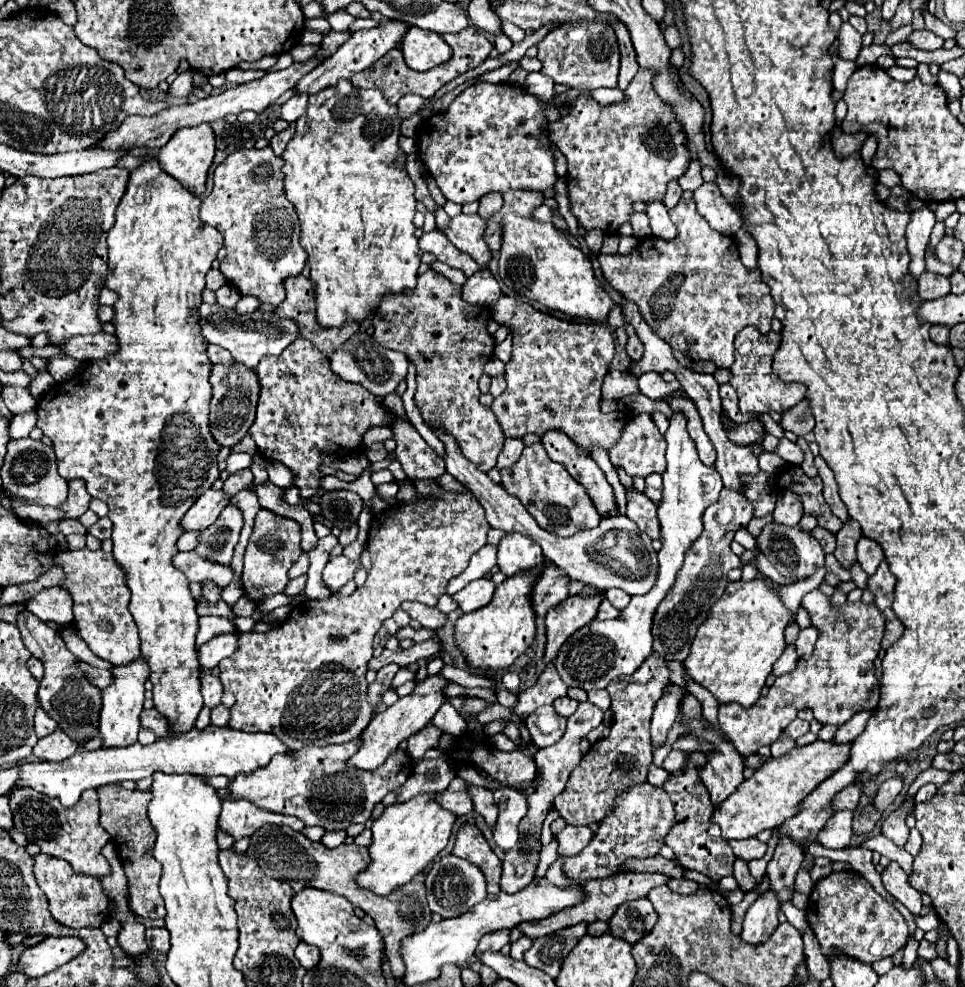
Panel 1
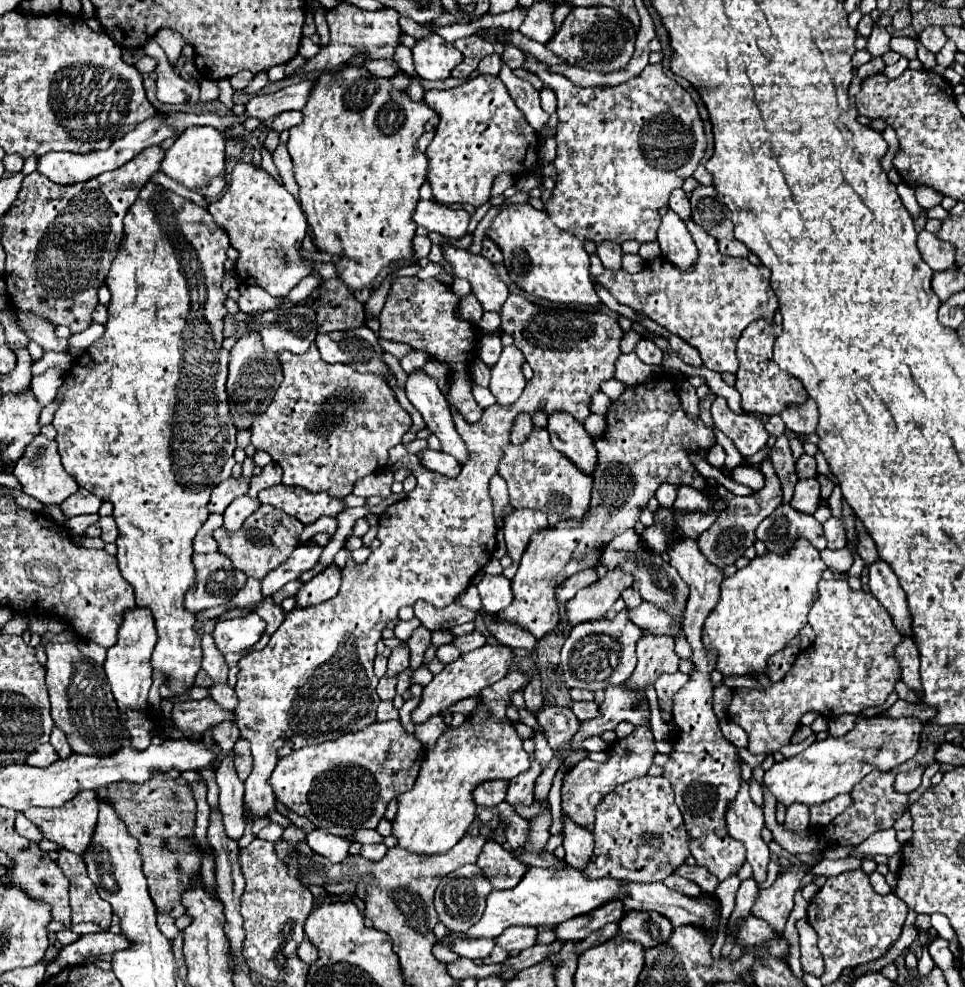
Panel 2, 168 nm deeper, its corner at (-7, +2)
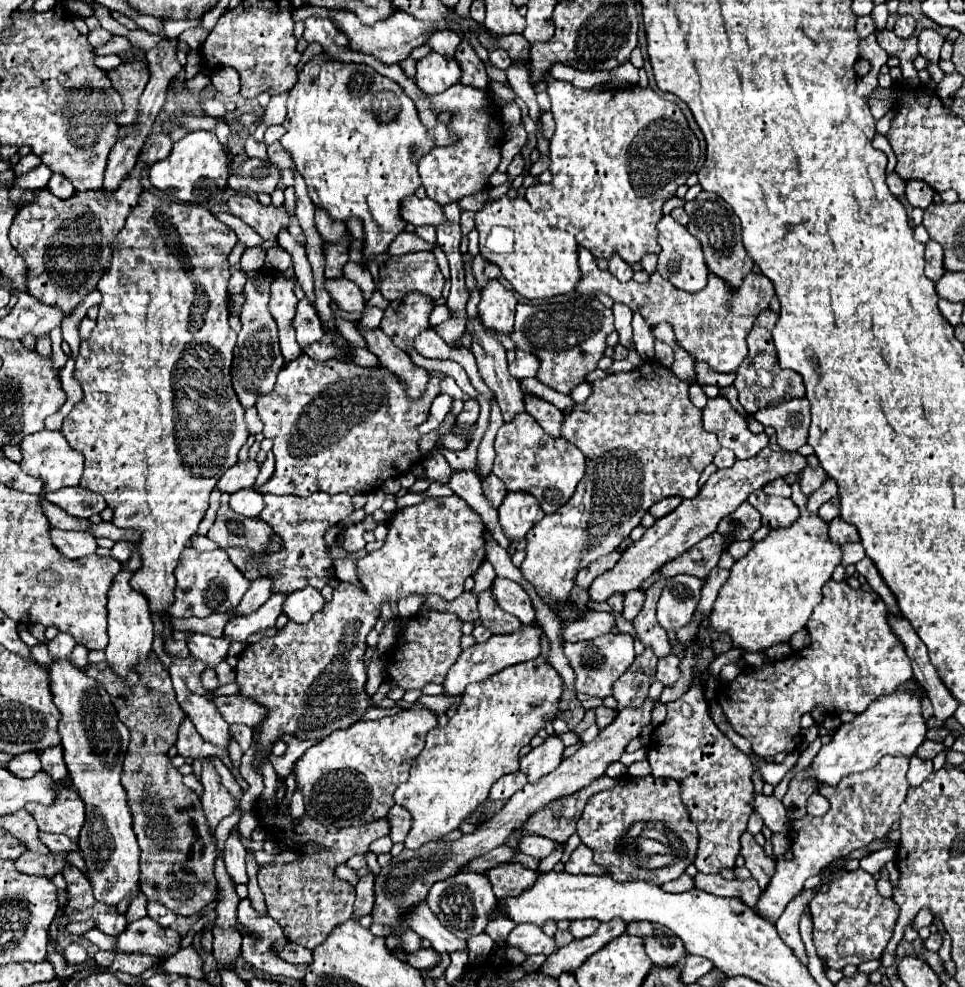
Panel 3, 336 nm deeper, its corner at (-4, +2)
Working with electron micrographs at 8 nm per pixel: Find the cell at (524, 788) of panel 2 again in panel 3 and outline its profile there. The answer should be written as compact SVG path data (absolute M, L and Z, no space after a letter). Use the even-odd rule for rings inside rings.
M549 736L541 746L531 748L527 756L519 760L519 770L527 774L531 784L537 784L547 772L555 770L563 758L563 742L555 736Z

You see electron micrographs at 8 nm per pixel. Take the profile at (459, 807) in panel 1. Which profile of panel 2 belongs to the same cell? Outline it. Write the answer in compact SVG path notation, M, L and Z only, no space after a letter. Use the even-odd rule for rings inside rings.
M490 780L474 790L474 800L478 806L494 808L506 800L506 790L508 790L508 780Z

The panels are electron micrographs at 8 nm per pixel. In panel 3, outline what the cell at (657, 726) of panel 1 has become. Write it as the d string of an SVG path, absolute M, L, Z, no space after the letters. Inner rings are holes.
M667 656L667 658L659 660L657 672L655 672L657 682L661 682L663 686L671 686L679 680L679 676L681 676L681 672L679 672L679 658L677 656Z

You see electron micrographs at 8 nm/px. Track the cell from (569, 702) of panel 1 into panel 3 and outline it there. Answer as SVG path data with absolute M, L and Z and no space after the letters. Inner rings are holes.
M605 706L593 708L593 712L595 712L595 724L597 724L599 728L605 728L605 726L609 726L609 724L613 722L613 718L617 716L617 714L615 714L615 710L611 710L611 708L605 708Z

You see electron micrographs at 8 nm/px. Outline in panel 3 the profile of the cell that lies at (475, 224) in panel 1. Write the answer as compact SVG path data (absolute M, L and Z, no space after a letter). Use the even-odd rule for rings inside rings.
M417 196L405 198L401 202L401 216L413 226L441 226L447 218L443 208L431 198L419 200Z

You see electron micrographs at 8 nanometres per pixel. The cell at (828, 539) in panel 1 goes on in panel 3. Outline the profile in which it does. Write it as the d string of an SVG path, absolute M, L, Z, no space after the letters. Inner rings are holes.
M833 518L833 520L829 522L829 540L841 546L841 544L845 544L845 542L857 542L857 540L859 540L859 534L857 534L857 530L855 530L851 524L847 524L845 520Z

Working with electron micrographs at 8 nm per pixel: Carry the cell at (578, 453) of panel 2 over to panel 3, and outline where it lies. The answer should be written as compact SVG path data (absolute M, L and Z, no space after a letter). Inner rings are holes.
M525 396L525 402L527 402L527 412L539 422L539 426L551 438L559 438L561 436L561 426L563 426L565 414L559 408L555 408L553 404L549 404L545 400L539 400L539 398Z

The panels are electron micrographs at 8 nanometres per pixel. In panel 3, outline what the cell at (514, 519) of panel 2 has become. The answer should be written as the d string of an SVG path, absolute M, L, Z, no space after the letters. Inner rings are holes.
M509 492L499 506L499 524L511 542L523 540L529 528L543 516L545 512L539 508L539 502L527 492Z

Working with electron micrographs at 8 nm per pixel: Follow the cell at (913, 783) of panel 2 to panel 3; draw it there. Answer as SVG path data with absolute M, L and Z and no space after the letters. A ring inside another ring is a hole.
M911 756L911 764L909 764L909 770L907 770L909 786L919 786L931 772L933 772L931 760L921 760L917 756Z

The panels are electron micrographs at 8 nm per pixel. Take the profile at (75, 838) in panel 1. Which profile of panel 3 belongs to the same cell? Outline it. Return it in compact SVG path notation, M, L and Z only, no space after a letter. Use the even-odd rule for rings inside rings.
M75 788L61 790L59 798L51 806L27 804L25 810L31 812L31 816L37 820L39 830L51 834L65 834L77 842L85 818L85 806L79 794L75 794Z

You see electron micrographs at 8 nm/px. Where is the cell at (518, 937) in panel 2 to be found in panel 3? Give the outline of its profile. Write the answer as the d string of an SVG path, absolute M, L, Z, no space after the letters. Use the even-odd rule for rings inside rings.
M517 924L509 938L507 938L507 946L515 946L521 952L529 954L553 954L555 948L555 940L549 938L547 934L543 934L543 930L535 924Z

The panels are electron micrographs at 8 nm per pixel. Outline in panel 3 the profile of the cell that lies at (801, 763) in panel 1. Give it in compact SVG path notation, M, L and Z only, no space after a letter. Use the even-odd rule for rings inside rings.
M897 690L893 694L877 698L873 706L869 706L863 714L857 714L853 722L841 724L837 732L831 736L831 742L821 746L809 770L817 778L817 784L837 786L841 778L873 768L887 754L913 756L915 750L923 744L925 732L927 732L927 726L921 716L919 696L907 694L905 690Z

